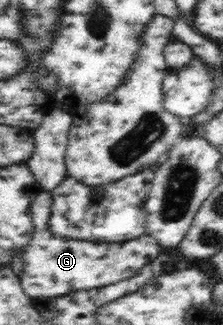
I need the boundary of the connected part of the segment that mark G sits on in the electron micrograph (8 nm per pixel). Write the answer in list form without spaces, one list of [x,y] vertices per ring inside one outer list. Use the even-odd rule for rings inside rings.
[[[43,190],[31,202],[33,231],[29,245],[22,251],[23,269],[20,283],[29,297],[59,297],[79,289],[97,289],[137,275],[147,263],[166,251],[145,233],[125,243],[91,243],[59,237],[49,230],[52,194]]]

